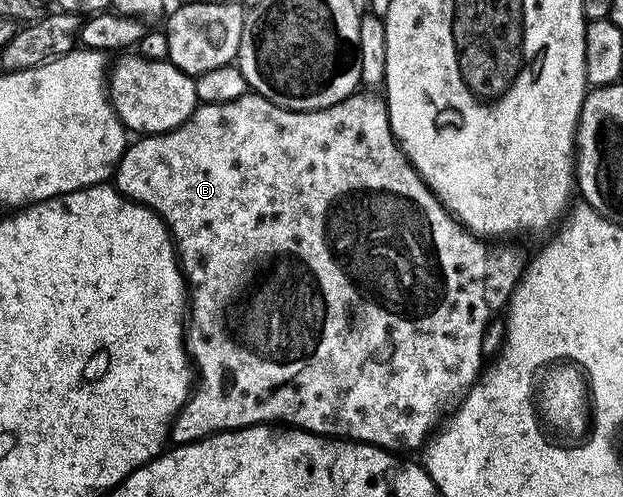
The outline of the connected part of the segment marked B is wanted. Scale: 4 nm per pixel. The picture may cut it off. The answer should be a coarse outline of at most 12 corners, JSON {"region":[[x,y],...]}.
{"region":[[380,93],[129,144],[195,367],[173,446],[417,450],[527,265]]}

